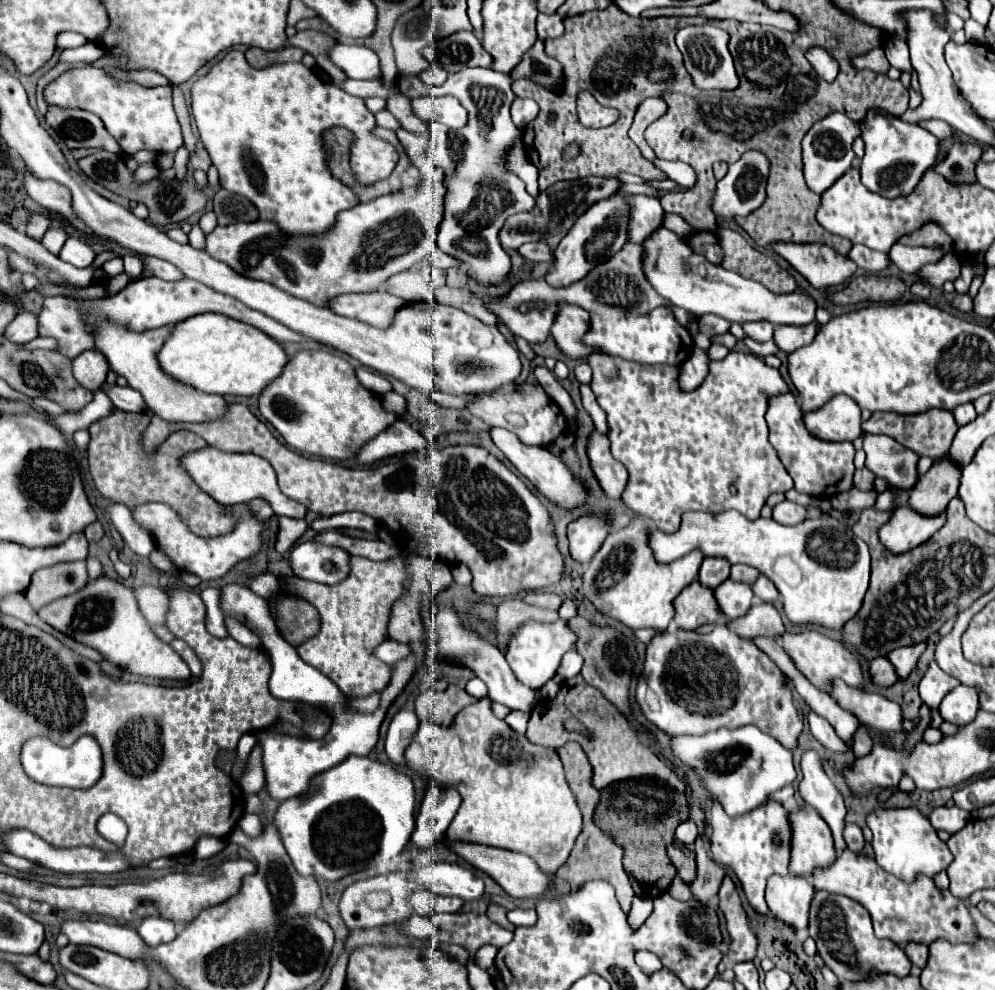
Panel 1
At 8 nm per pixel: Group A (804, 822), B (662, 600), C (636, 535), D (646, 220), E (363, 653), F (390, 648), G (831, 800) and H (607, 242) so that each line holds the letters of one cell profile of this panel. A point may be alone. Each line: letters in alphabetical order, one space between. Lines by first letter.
A
B C
D
E
F
G
H

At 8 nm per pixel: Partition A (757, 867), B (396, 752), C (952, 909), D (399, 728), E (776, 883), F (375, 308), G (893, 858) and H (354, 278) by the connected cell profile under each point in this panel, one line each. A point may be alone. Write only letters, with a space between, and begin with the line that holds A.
A
B D
C
E
F
G
H

